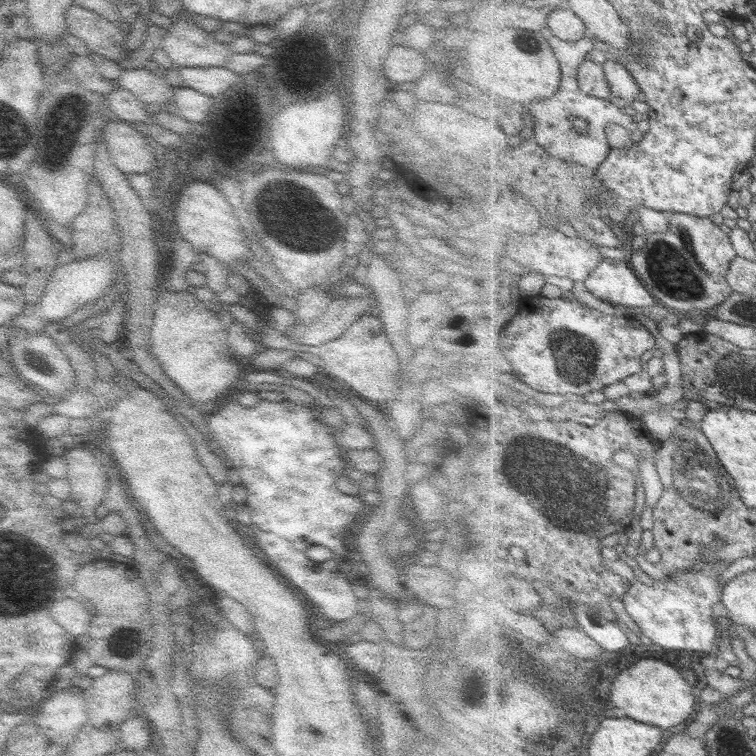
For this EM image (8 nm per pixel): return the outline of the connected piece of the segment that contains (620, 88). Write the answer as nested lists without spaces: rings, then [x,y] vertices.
[[[609,60],[605,64],[605,74],[614,96],[623,98],[628,103],[631,103],[640,98],[643,90],[628,69],[624,63],[616,60]]]

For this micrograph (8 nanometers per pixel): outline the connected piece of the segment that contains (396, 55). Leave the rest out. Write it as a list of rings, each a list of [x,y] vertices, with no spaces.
[[[394,45],[384,59],[383,69],[386,80],[391,87],[402,85],[402,82],[418,80],[424,74],[426,54],[412,50],[405,45]]]

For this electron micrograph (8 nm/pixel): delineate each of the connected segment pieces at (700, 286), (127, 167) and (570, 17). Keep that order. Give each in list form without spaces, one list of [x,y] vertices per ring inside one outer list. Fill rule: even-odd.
[[[666,212],[669,215],[670,226],[666,232],[651,233],[644,247],[634,253],[629,253],[631,265],[638,271],[639,277],[649,286],[651,293],[659,300],[659,304],[674,312],[687,316],[690,310],[710,310],[717,308],[734,293],[729,281],[730,269],[734,260],[739,257],[733,239],[726,234],[720,225],[709,217],[698,215]]]
[[[111,116],[102,131],[111,159],[126,176],[148,173],[158,164],[145,133],[131,123]]]
[[[559,6],[550,15],[548,26],[563,42],[578,42],[589,35],[584,20],[572,8],[564,9]]]

